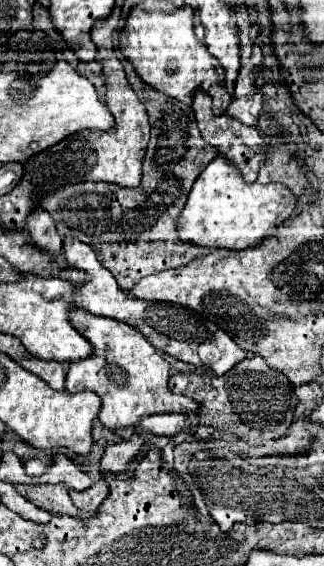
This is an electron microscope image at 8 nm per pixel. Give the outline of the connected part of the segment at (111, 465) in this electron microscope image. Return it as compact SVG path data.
M134 433L130 439L126 441L118 441L118 443L112 443L106 447L104 455L102 455L102 461L100 461L100 467L104 471L110 471L110 473L120 473L126 469L126 465L132 461L132 457L136 455L136 451L144 445L144 439L146 435L144 433Z

